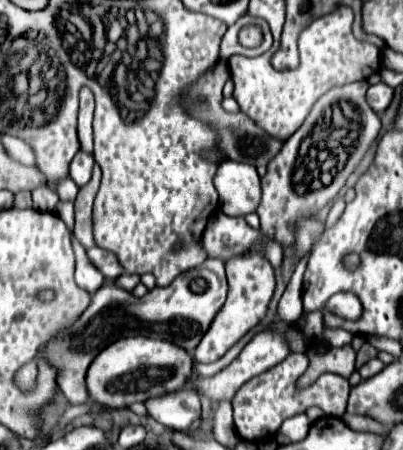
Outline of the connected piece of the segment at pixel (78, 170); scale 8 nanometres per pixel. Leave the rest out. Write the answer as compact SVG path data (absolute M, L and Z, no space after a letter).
M78 152L72 162L70 162L70 178L78 184L78 186L84 186L88 184L90 176L92 176L92 166L94 166L94 158L92 154L86 154L86 152Z

